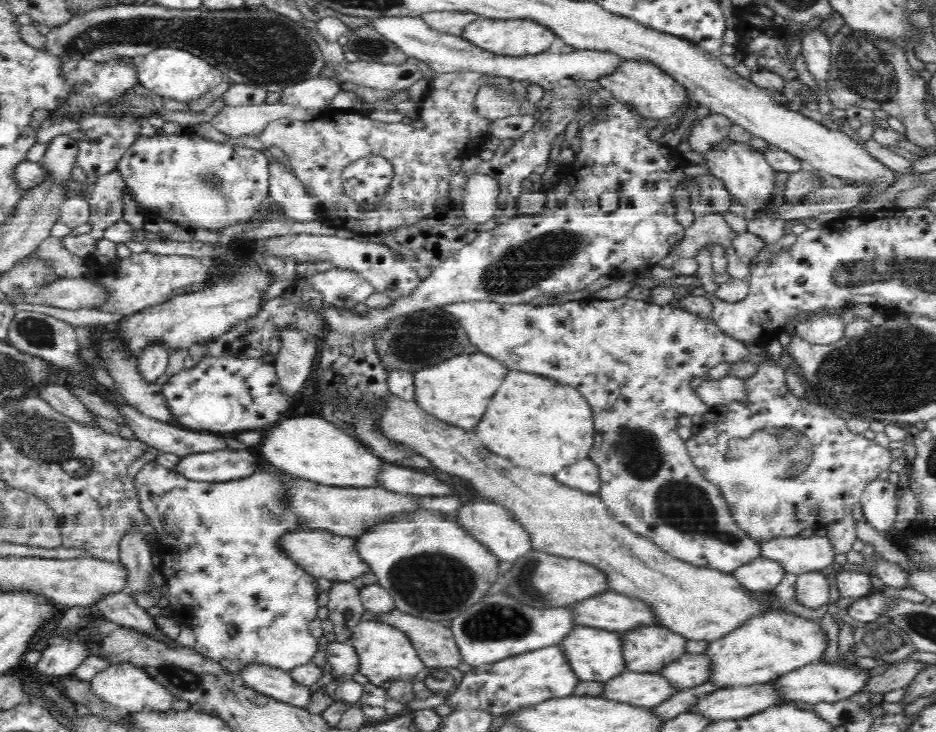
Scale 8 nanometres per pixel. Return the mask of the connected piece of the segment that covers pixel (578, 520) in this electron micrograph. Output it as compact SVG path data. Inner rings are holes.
M394 396L388 412L384 414L380 423L382 423L383 431L389 437L414 447L420 454L428 457L434 467L448 474L458 474L460 478L472 480L474 488L484 498L492 498L496 502L502 502L504 506L512 508L516 512L516 519L525 524L528 531L532 532L532 548L540 548L540 550L558 556L570 556L598 565L610 574L612 591L639 596L644 600L651 601L655 604L656 611L659 612L659 624L686 635L688 640L708 639L712 642L740 624L749 614L759 611L763 606L762 602L742 587L731 573L717 571L713 568L696 567L690 563L684 564L684 560L664 552L642 535L636 535L631 528L617 521L610 514L606 503L598 494L584 493L568 488L556 480L552 480L552 476L536 476L528 470L514 468L508 460L488 452L488 448L484 448L484 444L480 444L480 440L474 432L464 432L462 428L448 426L445 422L428 414L417 403L404 402Z

